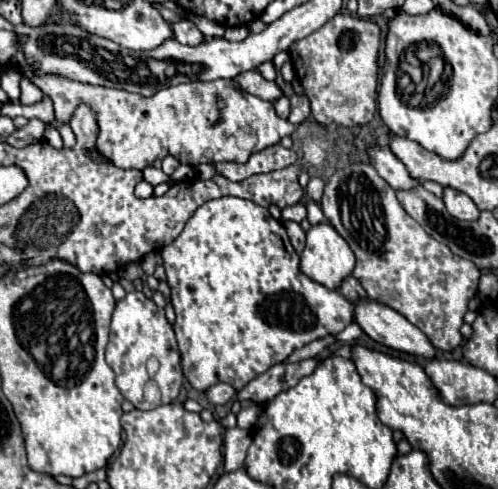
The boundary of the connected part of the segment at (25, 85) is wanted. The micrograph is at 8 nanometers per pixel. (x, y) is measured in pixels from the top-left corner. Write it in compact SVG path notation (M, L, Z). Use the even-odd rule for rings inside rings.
M21 78L21 104L33 104L33 102L39 102L43 98L43 92L29 84L27 78Z

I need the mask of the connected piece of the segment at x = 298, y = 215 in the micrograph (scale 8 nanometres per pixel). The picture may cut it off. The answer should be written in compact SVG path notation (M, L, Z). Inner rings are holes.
M295 204L295 206L289 206L289 208L281 210L281 222L287 222L287 220L301 222L305 216L307 216L307 210L305 210L303 204Z

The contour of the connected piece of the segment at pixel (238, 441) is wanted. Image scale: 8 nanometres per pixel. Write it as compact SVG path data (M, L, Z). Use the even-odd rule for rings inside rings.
M227 428L225 430L225 470L233 472L245 464L247 450L251 446L251 432L243 428Z

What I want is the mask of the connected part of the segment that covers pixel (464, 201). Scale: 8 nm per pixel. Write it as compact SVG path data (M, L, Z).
M445 188L445 194L443 194L443 202L445 202L445 208L447 212L453 216L453 218L459 218L459 220L465 220L465 222L473 222L479 218L479 208L475 206L475 202L453 190L453 188Z

